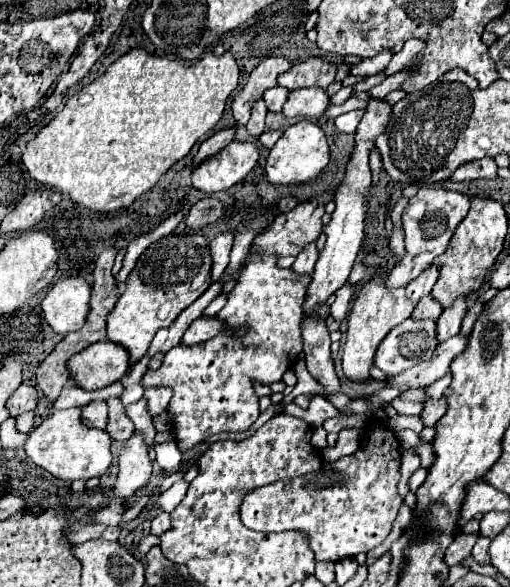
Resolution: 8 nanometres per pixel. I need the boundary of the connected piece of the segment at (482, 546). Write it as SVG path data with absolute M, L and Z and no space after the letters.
M478 535L478 543L476 543L474 549L472 549L472 557L474 557L480 565L488 565L488 563L490 563L488 545L490 545L490 539L484 537L484 535Z

